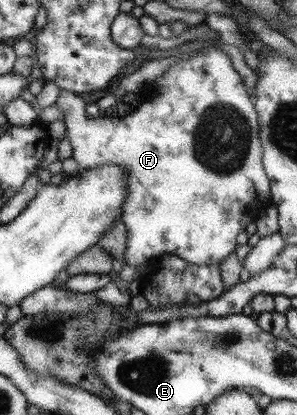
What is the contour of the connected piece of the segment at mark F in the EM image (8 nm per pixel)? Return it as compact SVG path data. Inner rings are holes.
M204 48L189 53L187 57L182 58L177 63L171 65L163 75L159 76L149 84L149 92L143 95L142 100L136 107L134 114L126 113L126 116L105 117L100 112L99 117L86 117L87 102L78 95L77 92L61 90L55 104L64 112L64 124L67 128L67 136L72 149L74 149L72 159L79 165L81 170L88 168L97 168L104 164L115 164L121 168L127 168L127 188L125 204L121 216L122 223L126 225L126 252L125 264L133 266L140 273L148 260L159 261L164 254L173 254L184 259L189 264L203 266L204 264L221 264L236 249L236 236L246 230L250 222L256 222L261 211L272 204L270 180L266 177L265 169L262 165L263 151L261 139L259 138L259 118L255 110L253 99L246 91L246 86L242 81L240 74L236 72L232 59L220 48Z

